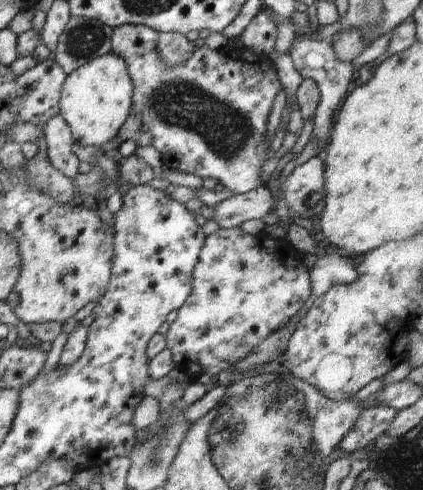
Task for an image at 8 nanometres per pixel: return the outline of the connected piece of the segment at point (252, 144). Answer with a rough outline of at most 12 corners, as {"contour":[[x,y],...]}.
{"contour":[[122,24],[133,107],[164,169],[256,189],[274,62]]}

